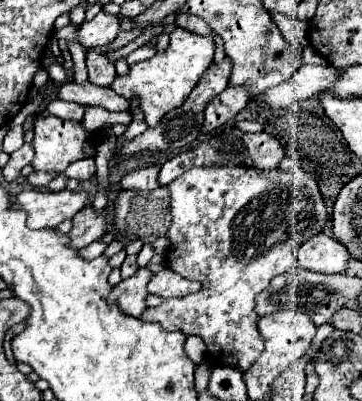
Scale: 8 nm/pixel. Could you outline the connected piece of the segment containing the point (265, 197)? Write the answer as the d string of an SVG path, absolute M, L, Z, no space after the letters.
M211 166L187 170L169 184L169 190L173 224L167 230L171 244L165 252L165 260L173 272L199 280L201 290L191 296L163 300L163 304L147 308L141 318L145 322L157 322L163 330L201 336L211 358L222 358L224 365L235 366L245 372L263 352L263 338L257 330L259 316L255 314L255 296L269 286L273 276L295 268L299 244L309 240L313 234L323 232L327 224L327 210L317 188L317 180L303 168L277 168L265 172L247 166Z

